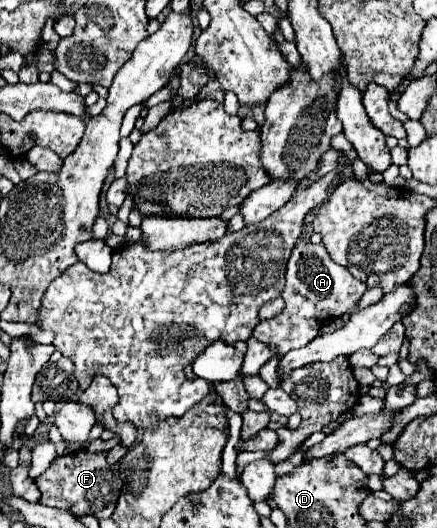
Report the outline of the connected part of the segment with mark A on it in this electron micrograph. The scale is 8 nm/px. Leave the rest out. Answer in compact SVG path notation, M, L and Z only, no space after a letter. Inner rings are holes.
M311 242L297 244L293 248L293 254L287 262L285 278L287 282L281 292L281 298L285 300L285 310L271 320L259 322L253 330L253 336L259 342L273 344L281 354L307 345L311 338L315 338L315 320L323 324L327 320L343 316L357 304L357 300L367 290L367 286L361 284L361 280L357 280L349 270L345 270L345 266L333 262L329 252L325 252L323 244ZM301 332L305 334L305 339L299 339Z

